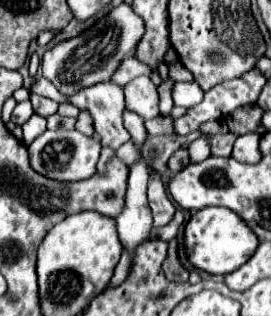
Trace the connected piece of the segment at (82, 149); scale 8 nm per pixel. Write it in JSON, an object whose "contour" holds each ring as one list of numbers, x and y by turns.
{"contour":[[47,130,37,140,33,140,33,144,29,144,29,164,37,174,47,176,51,180,79,182,79,180,91,178,97,172,95,166,99,162,99,152,101,152,101,142,77,130,71,130,71,132]]}

